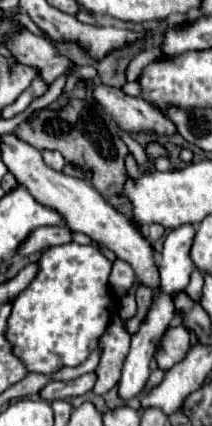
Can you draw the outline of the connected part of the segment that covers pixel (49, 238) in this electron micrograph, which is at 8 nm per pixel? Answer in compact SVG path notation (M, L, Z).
M38 227L26 237L26 243L22 243L22 247L18 247L18 255L32 255L46 247L64 245L70 241L72 241L70 229L66 229L66 227Z

